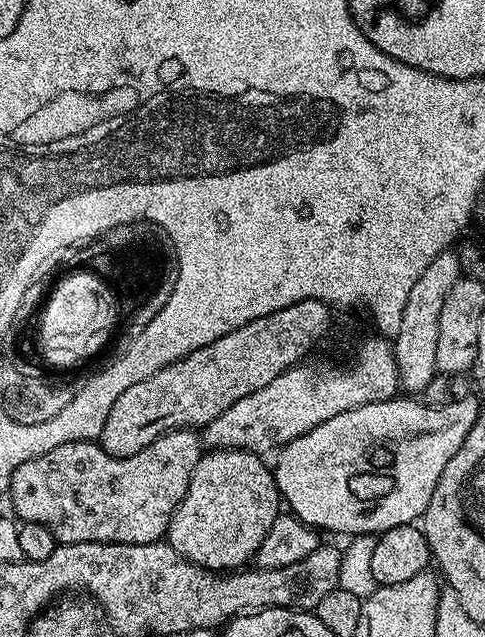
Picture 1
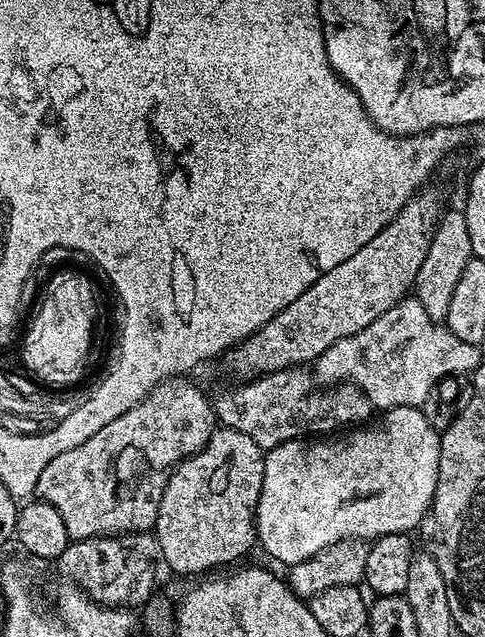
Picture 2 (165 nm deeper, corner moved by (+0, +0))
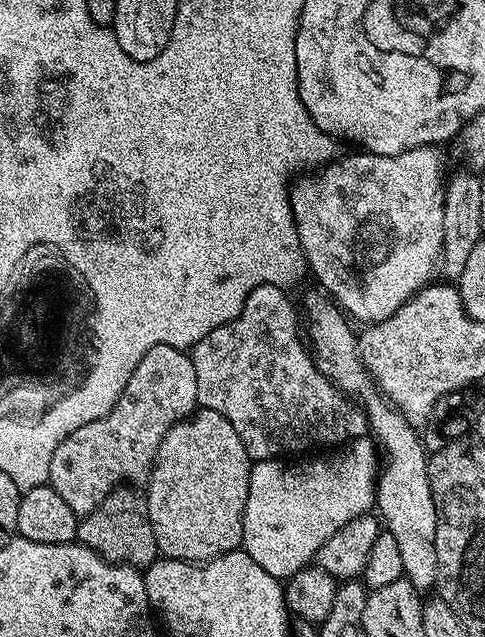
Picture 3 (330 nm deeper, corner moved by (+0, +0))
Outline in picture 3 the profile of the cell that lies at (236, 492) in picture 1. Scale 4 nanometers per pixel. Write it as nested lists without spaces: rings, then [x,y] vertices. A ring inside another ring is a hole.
[[[209,408],[180,420],[162,438],[156,465],[146,481],[148,520],[161,557],[203,562],[235,552],[244,539],[244,507],[253,461],[234,434],[234,426]]]

